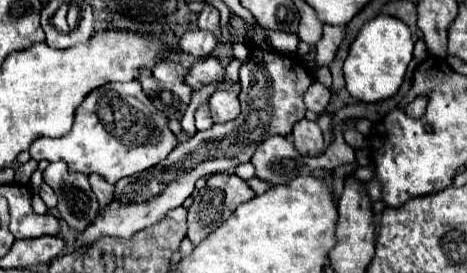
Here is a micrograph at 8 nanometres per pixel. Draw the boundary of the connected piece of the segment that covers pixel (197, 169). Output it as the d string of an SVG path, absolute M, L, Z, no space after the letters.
M251 46L251 58L239 70L241 80L241 114L233 122L215 124L211 130L197 132L187 142L175 146L175 150L157 166L123 178L115 184L115 198L109 206L101 208L99 218L81 234L79 246L91 244L101 236L119 236L131 238L135 232L149 228L165 214L177 206L181 206L191 192L195 190L195 182L203 178L207 172L229 172L239 164L251 160L255 148L269 136L289 136L291 128L297 120L305 118L303 94L313 82L313 76L307 70L291 70L293 60L277 54L273 50L261 50Z

